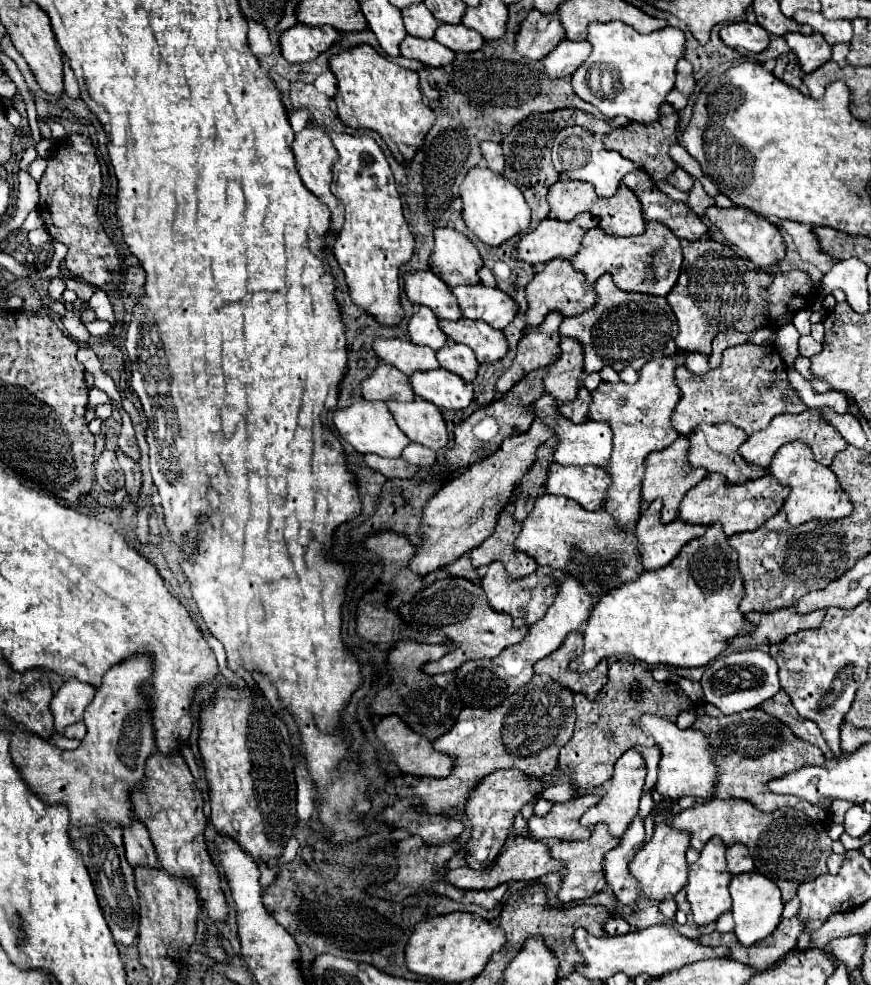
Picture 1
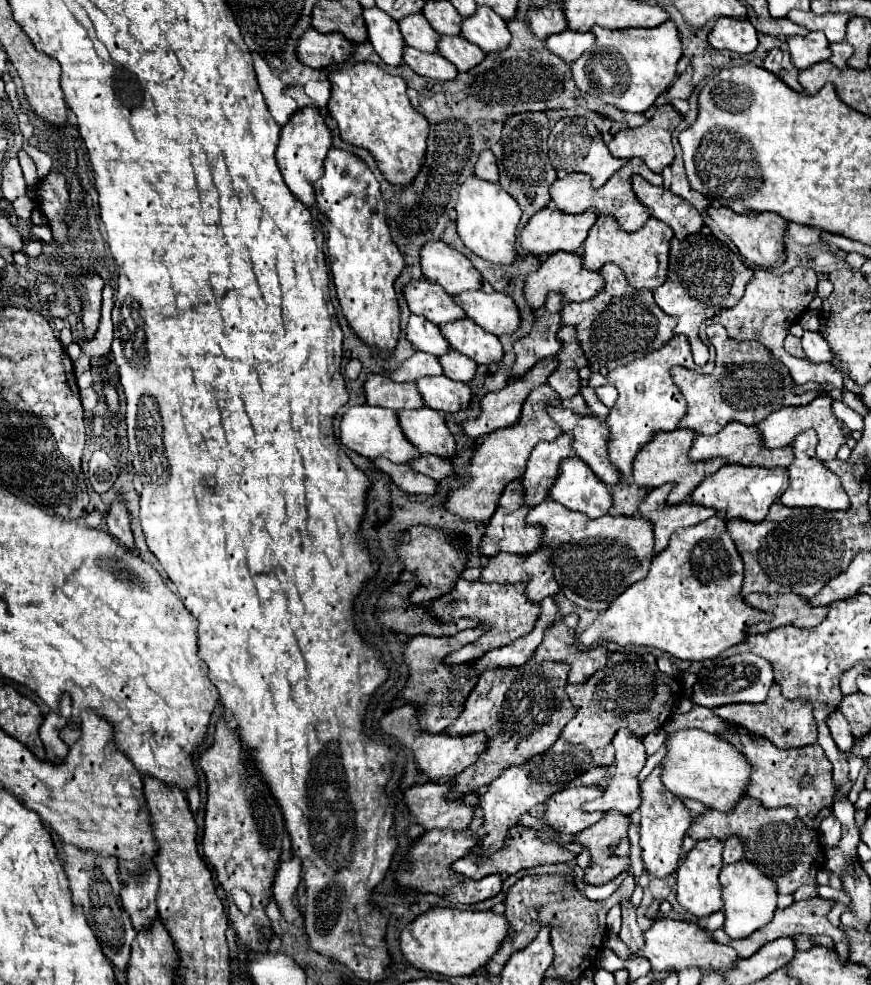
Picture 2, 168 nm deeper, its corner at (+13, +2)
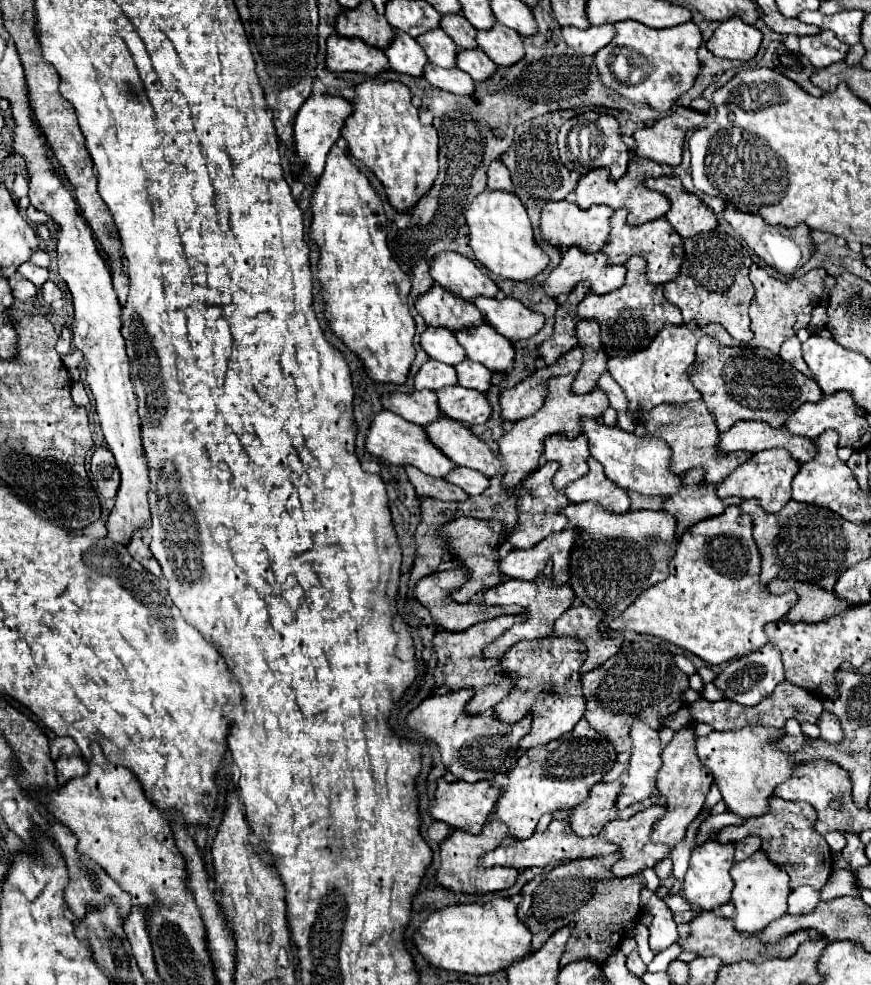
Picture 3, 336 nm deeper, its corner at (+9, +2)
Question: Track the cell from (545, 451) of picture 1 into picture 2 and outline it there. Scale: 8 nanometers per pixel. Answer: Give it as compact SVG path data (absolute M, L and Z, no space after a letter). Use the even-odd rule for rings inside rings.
M563 433L555 441L551 443L543 441L531 451L531 457L527 461L527 471L521 479L525 491L523 495L525 505L535 507L547 497L547 491L555 481L555 471L559 469L559 459L569 457L567 443L571 443L571 439L567 439L567 433Z

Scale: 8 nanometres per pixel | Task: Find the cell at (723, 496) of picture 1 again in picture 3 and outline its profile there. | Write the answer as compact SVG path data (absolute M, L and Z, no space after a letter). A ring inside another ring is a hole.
M767 449L755 453L743 465L739 465L721 485L717 485L719 497L741 497L741 499L759 499L761 507L769 513L779 513L791 499L791 479L797 475L799 463L791 457L787 449Z

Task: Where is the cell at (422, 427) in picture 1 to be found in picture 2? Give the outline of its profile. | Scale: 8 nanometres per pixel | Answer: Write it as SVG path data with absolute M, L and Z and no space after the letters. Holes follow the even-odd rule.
M399 409L397 415L407 441L421 453L439 457L451 457L455 453L455 439L447 429L445 419L433 409Z

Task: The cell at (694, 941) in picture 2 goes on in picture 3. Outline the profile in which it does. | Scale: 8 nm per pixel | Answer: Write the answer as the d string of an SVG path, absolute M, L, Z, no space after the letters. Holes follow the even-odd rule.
M703 911L695 921L691 921L691 935L679 937L679 943L683 945L683 951L691 951L691 953L697 953L697 955L703 955L703 957L717 955L727 965L727 963L737 963L737 961L763 963L765 959L771 959L771 957L791 957L797 951L797 947L807 939L819 939L819 933L815 929L803 929L803 931L795 931L795 933L787 935L779 943L763 943L755 935L739 933L735 929L733 919L719 917L713 911L707 911L707 913Z

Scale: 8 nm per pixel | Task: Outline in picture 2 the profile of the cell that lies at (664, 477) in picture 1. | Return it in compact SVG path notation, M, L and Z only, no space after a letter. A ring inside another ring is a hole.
M659 431L653 435L653 439L637 453L633 461L633 481L637 487L643 489L655 489L665 483L673 483L673 489L667 497L667 505L677 505L681 501L687 501L687 495L693 487L699 485L699 481L711 473L715 473L719 467L723 467L723 459L711 459L711 461L691 461L687 459L687 447L691 447L691 439L695 437L693 431Z

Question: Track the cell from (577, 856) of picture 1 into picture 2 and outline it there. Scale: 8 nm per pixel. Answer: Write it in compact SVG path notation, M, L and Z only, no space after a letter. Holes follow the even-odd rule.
M609 811L601 821L573 837L571 843L577 843L591 853L591 865L585 867L585 883L603 885L629 867L629 861L621 861L621 857L613 855L617 843L627 837L627 825L629 817L623 819L621 815L615 815L615 811Z

